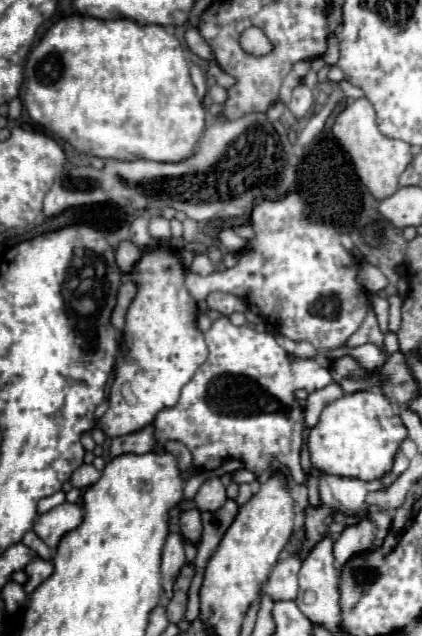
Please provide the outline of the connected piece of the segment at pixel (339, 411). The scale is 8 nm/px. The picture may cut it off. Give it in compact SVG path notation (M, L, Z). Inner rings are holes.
M364 390L350 396L342 396L330 402L320 422L310 430L308 452L312 466L322 474L376 480L382 478L390 468L400 442L406 438L406 428L400 416L394 414L392 404L378 390Z

